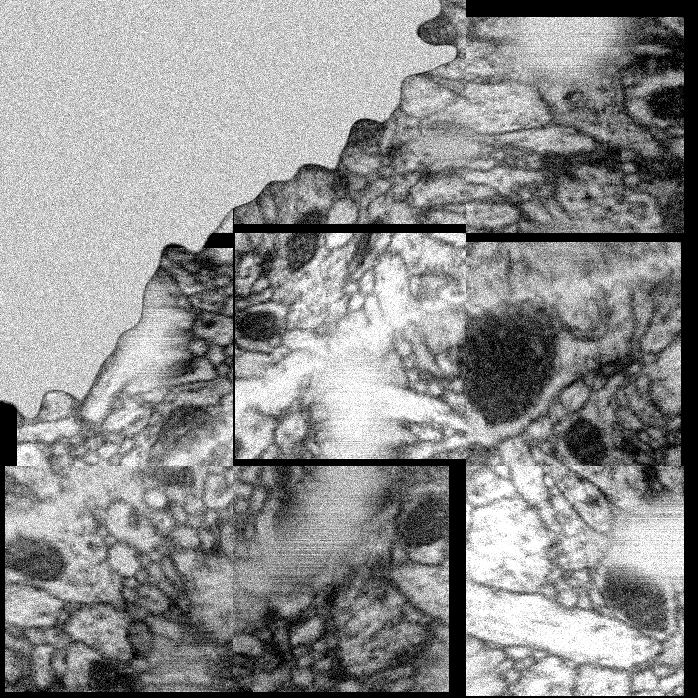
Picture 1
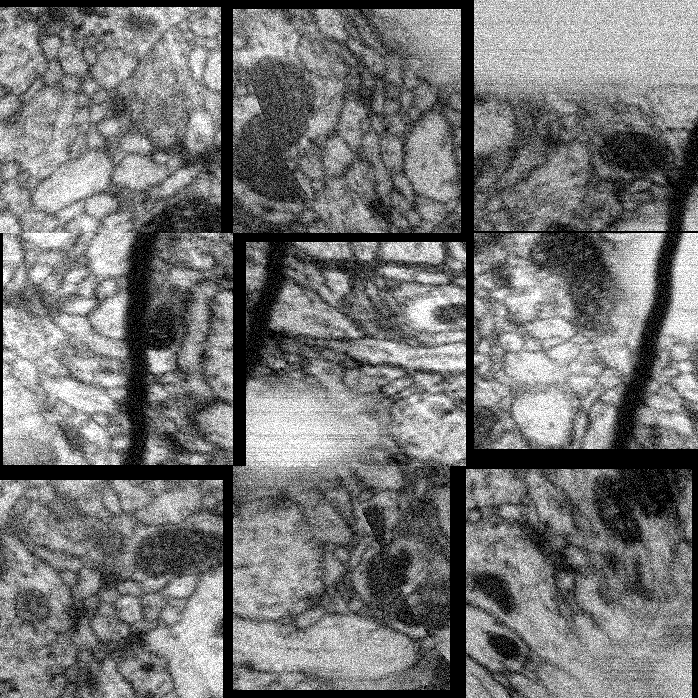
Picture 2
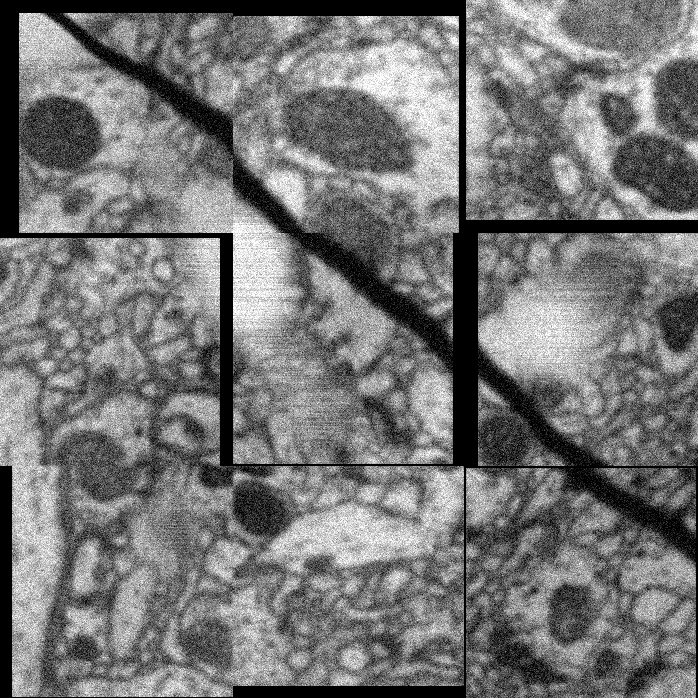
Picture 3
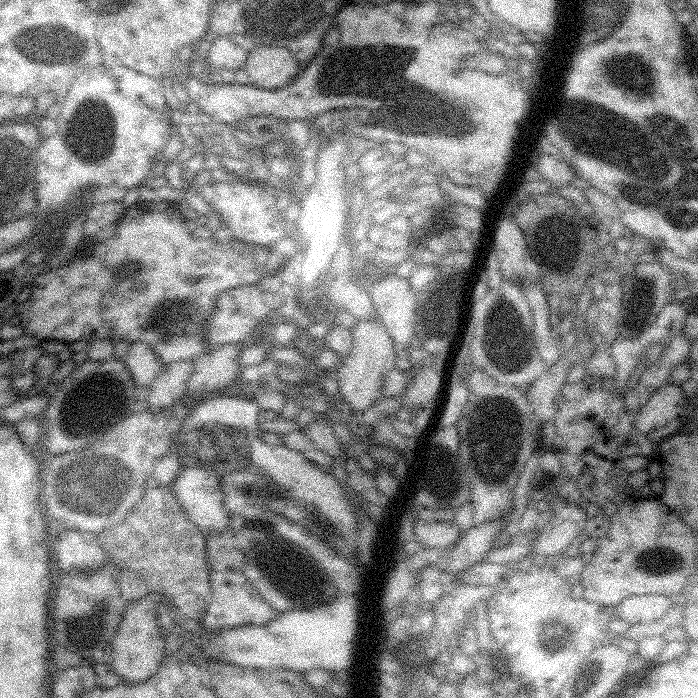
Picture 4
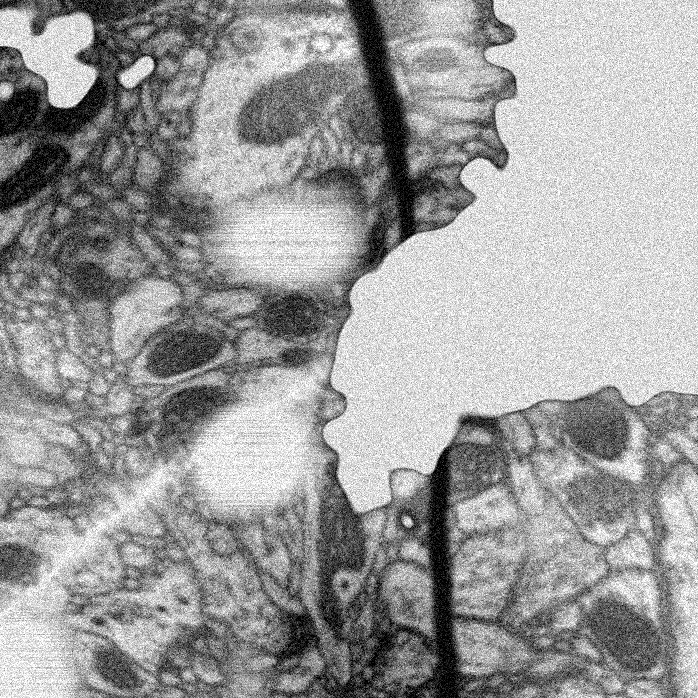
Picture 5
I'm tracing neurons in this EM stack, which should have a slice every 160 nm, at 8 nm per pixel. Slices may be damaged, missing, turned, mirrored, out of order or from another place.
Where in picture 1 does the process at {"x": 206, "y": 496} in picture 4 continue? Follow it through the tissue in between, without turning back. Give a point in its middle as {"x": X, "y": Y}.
{"x": 488, "y": 487}

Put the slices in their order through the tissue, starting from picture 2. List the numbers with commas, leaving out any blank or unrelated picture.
2, 1, 5, 4, 3

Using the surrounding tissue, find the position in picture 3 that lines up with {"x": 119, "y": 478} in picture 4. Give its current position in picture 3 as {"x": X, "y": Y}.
{"x": 109, "y": 463}

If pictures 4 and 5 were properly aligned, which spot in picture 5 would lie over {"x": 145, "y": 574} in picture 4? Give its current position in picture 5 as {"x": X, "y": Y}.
{"x": 555, "y": 597}

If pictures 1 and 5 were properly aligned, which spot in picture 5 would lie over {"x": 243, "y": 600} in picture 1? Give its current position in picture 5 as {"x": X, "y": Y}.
{"x": 287, "y": 621}

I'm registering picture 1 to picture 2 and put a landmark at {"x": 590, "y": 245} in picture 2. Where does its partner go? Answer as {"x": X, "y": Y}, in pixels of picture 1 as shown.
{"x": 326, "y": 253}

